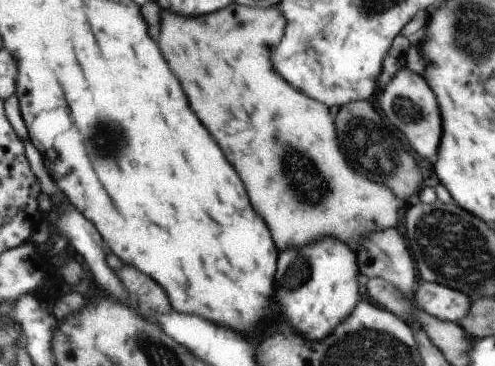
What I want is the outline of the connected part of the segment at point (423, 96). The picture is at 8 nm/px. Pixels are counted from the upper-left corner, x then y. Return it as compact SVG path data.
M402 66L384 87L380 87L377 104L389 124L404 136L418 156L434 158L442 132L441 118L435 96L420 75L416 76L408 67Z

